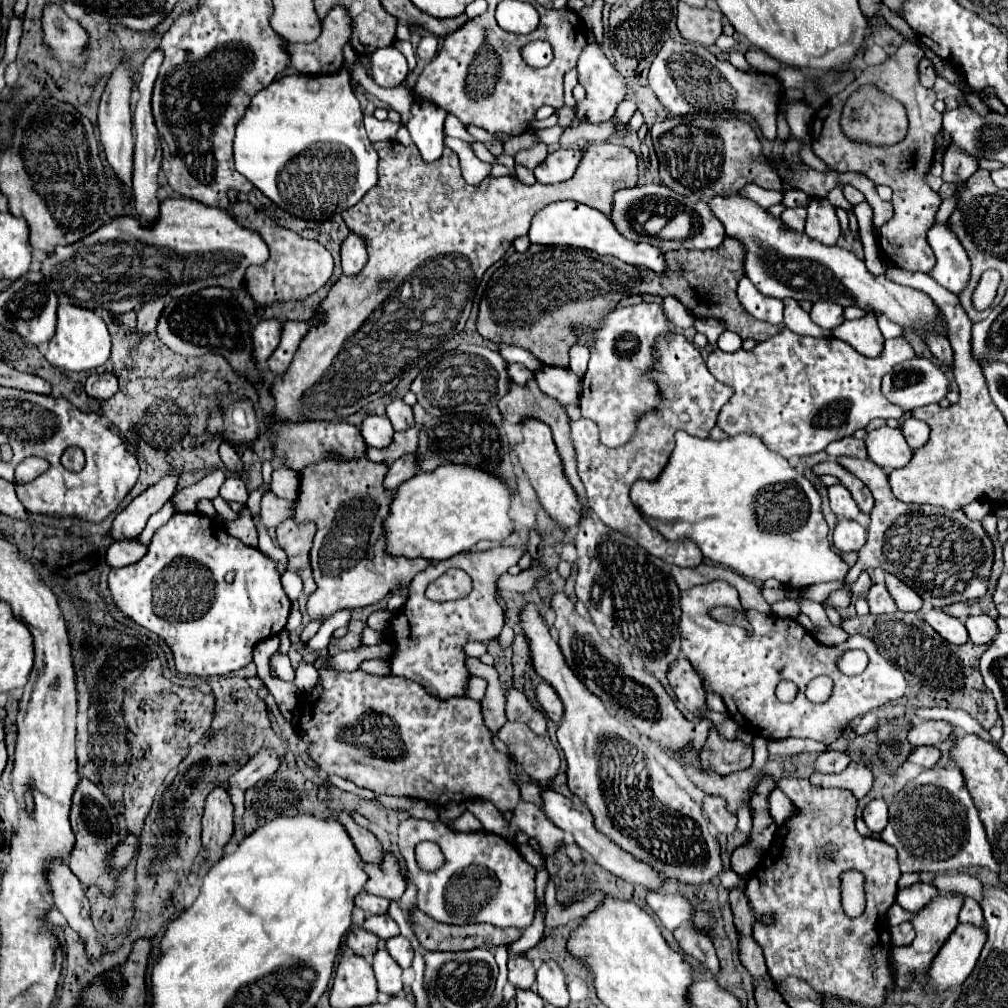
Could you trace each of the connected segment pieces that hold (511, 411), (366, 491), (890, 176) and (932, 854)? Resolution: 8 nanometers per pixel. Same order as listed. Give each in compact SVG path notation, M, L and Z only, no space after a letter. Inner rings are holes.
M514 383L514 385L510 387L510 391L508 391L508 395L500 401L500 409L502 409L504 417L506 417L510 423L522 423L522 421L526 421L526 419L538 419L538 421L546 423L546 425L552 429L552 437L554 437L554 443L556 443L558 453L560 453L560 457L562 457L566 477L570 479L570 483L572 483L572 487L576 489L576 493L578 493L580 501L584 503L584 497L586 497L586 495L584 495L582 481L580 481L578 471L576 471L574 447L570 445L570 431L568 431L568 429L570 429L570 419L568 419L568 415L566 415L566 411L564 411L564 407L562 407L556 399L552 399L552 397L544 395L536 383L526 383L526 385L516 385L516 383Z
M328 455L300 471L296 499L296 523L316 523L316 537L310 563L318 589L308 599L310 619L328 617L340 609L356 609L382 601L432 565L428 559L394 557L386 553L384 519L390 513L394 491L384 489L388 463L374 463L366 457L340 459Z
M904 41L904 45L894 55L890 55L890 59L886 59L880 65L866 67L854 83L850 83L842 93L830 97L830 103L816 111L814 125L812 125L812 147L814 147L814 153L834 171L838 173L862 171L876 185L892 187L894 217L886 225L876 229L876 241L880 245L882 257L886 263L894 267L928 273L934 267L934 253L926 241L926 231L934 225L934 215L942 201L940 201L940 195L924 183L924 175L930 169L930 161L934 159L934 137L942 129L942 113L934 109L934 101L936 101L934 91L926 89L918 81L918 61L922 57L924 57L924 51L920 47L916 47L910 41ZM866 83L880 87L884 93L888 93L890 97L898 99L904 105L908 113L908 133L900 143L896 145L858 144L851 142L842 133L840 129L842 107L850 97L850 93Z
M932 767L906 783L890 805L890 821L882 831L882 841L896 847L902 873L944 873L970 865L982 865L1000 873L958 767Z

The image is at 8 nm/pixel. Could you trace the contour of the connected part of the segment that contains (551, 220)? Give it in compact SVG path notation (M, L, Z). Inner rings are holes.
M556 201L546 205L542 211L534 215L530 233L528 233L532 243L538 245L570 245L578 249L590 249L600 255L614 255L616 259L636 265L636 267L646 267L654 273L664 273L666 271L666 257L660 249L652 247L650 243L640 243L640 241L630 241L622 237L616 227L612 225L606 215L598 213L596 209L590 209L588 205L574 203L574 201Z

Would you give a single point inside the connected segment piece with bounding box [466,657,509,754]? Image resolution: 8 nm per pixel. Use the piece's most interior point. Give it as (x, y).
(493, 704)

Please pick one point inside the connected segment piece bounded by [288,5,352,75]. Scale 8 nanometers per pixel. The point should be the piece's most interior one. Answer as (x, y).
(324, 55)

